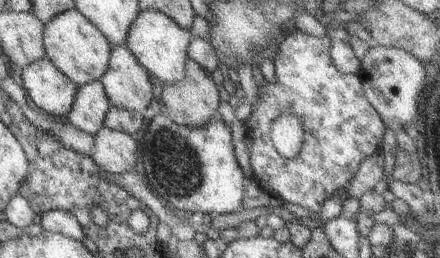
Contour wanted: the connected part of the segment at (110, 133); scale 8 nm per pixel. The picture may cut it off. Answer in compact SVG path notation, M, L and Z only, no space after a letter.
M102 127L93 136L91 159L109 173L128 173L134 170L138 144L131 134Z

